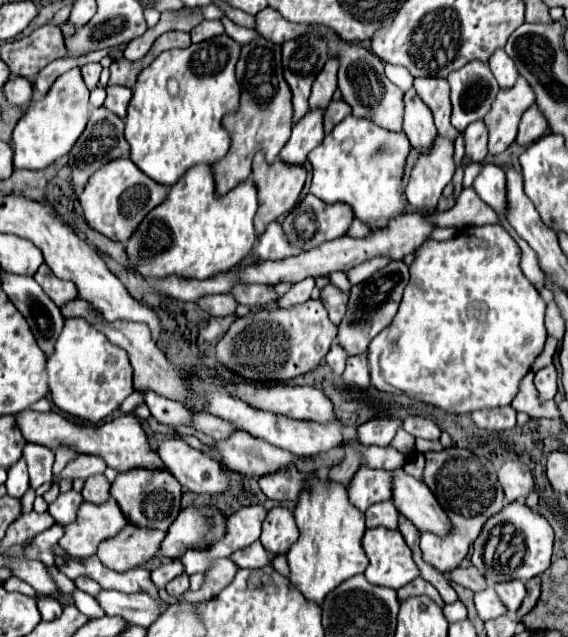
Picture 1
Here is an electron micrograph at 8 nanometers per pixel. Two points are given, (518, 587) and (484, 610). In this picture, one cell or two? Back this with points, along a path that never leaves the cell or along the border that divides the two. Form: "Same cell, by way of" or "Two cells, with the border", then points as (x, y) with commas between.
Two cells, with the border (493, 585), (496, 594), (498, 594), (498, 596), (502, 599), (503, 605), (507, 606), (507, 615)

